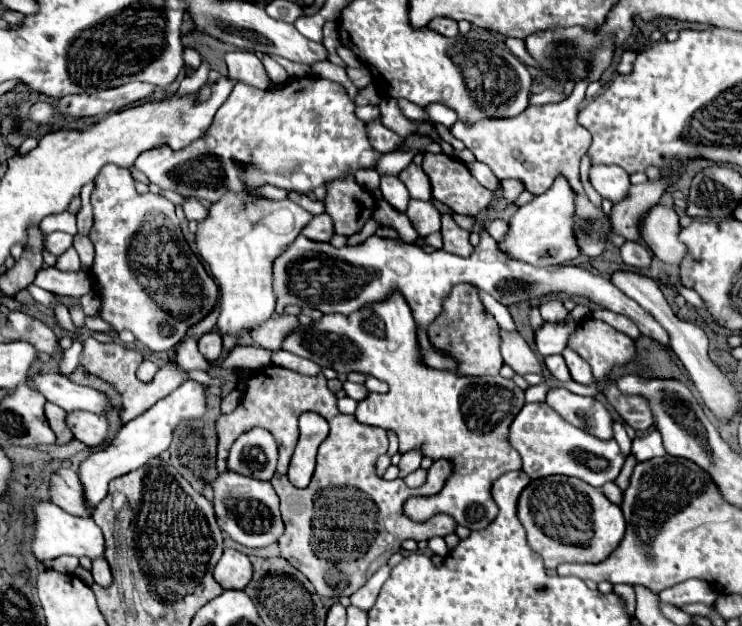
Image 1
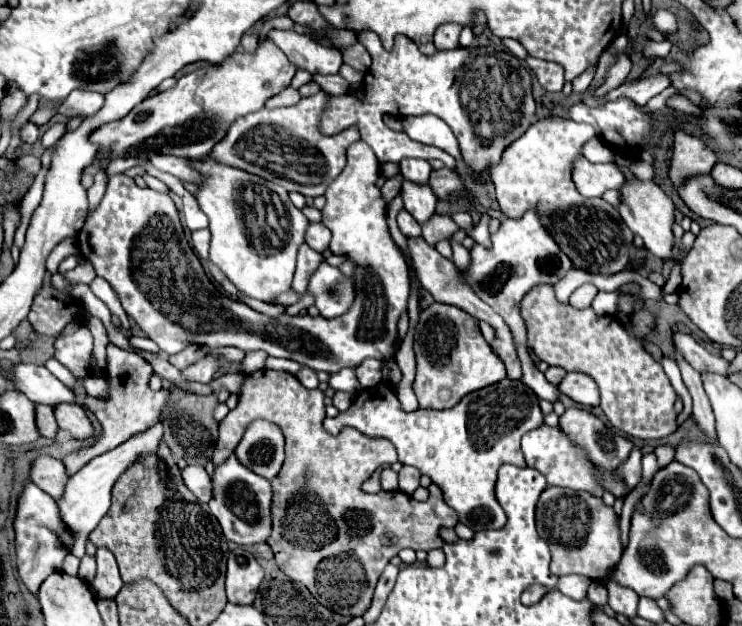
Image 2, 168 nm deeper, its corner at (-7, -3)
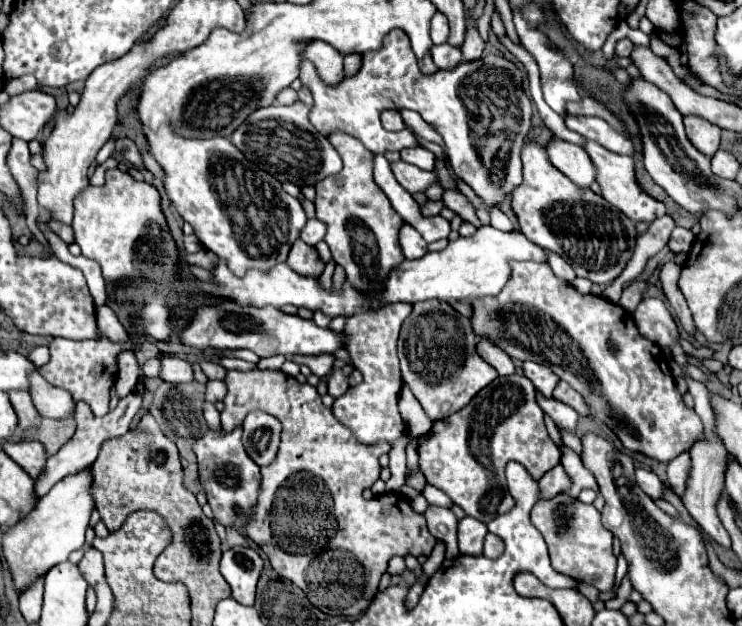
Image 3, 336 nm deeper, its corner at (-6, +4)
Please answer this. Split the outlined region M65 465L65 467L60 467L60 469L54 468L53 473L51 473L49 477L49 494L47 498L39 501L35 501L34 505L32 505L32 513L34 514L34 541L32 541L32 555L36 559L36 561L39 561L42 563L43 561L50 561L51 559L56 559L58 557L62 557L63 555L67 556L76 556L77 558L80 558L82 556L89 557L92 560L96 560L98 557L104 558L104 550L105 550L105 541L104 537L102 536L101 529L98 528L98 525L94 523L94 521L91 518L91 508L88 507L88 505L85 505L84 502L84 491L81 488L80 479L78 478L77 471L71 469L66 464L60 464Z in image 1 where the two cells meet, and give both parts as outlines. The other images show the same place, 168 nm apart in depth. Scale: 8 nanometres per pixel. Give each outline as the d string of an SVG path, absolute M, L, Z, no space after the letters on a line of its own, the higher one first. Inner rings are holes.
M60 464L65 465L65 467L60 467L60 469L54 468L53 473L51 473L49 477L49 494L47 498L49 501L52 501L54 505L58 505L58 507L61 507L61 509L64 509L64 511L67 511L67 513L71 513L72 515L77 515L78 517L87 517L91 516L91 508L88 507L88 505L85 505L84 502L84 491L81 488L80 479L78 478L77 471L71 469L66 464Z
M48 498L35 501L32 505L34 514L34 541L32 541L32 555L42 563L67 556L82 556L96 560L98 557L104 558L105 541L101 529L94 523L91 516L78 517L67 513L58 505L54 505Z

